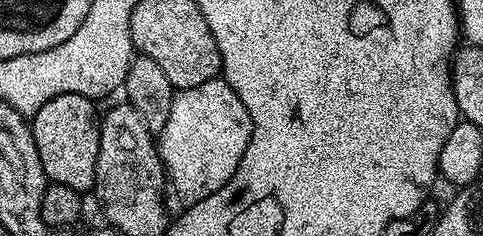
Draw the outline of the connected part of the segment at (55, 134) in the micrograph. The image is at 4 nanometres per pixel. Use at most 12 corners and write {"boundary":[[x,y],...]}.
{"boundary":[[61,94],[31,117],[52,184],[92,190],[97,105]]}

